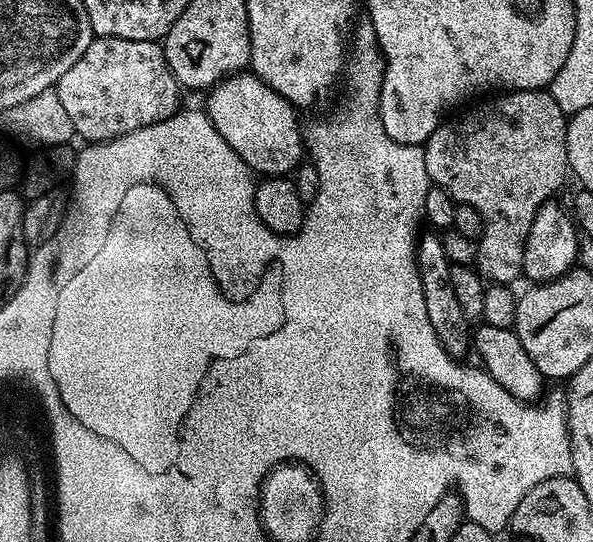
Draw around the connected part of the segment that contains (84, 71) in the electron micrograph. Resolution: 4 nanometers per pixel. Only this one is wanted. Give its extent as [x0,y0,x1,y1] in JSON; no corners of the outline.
[53,37,181,144]

